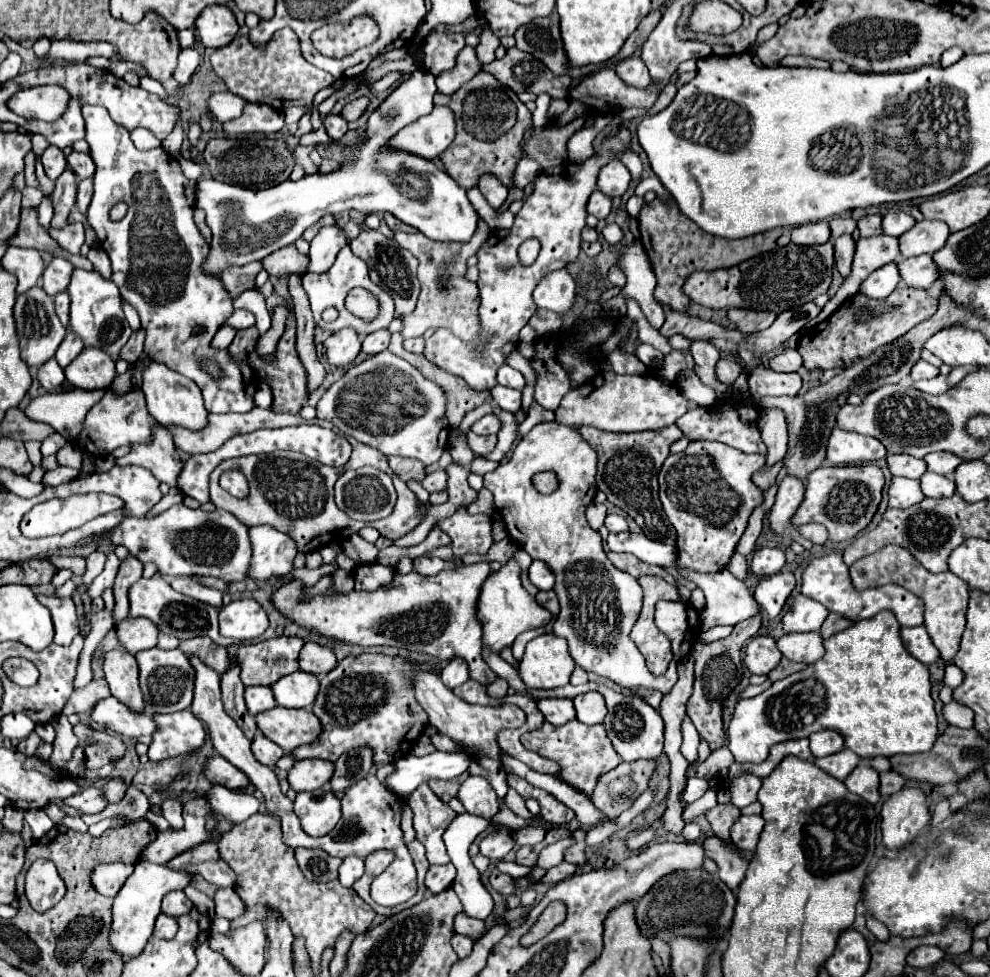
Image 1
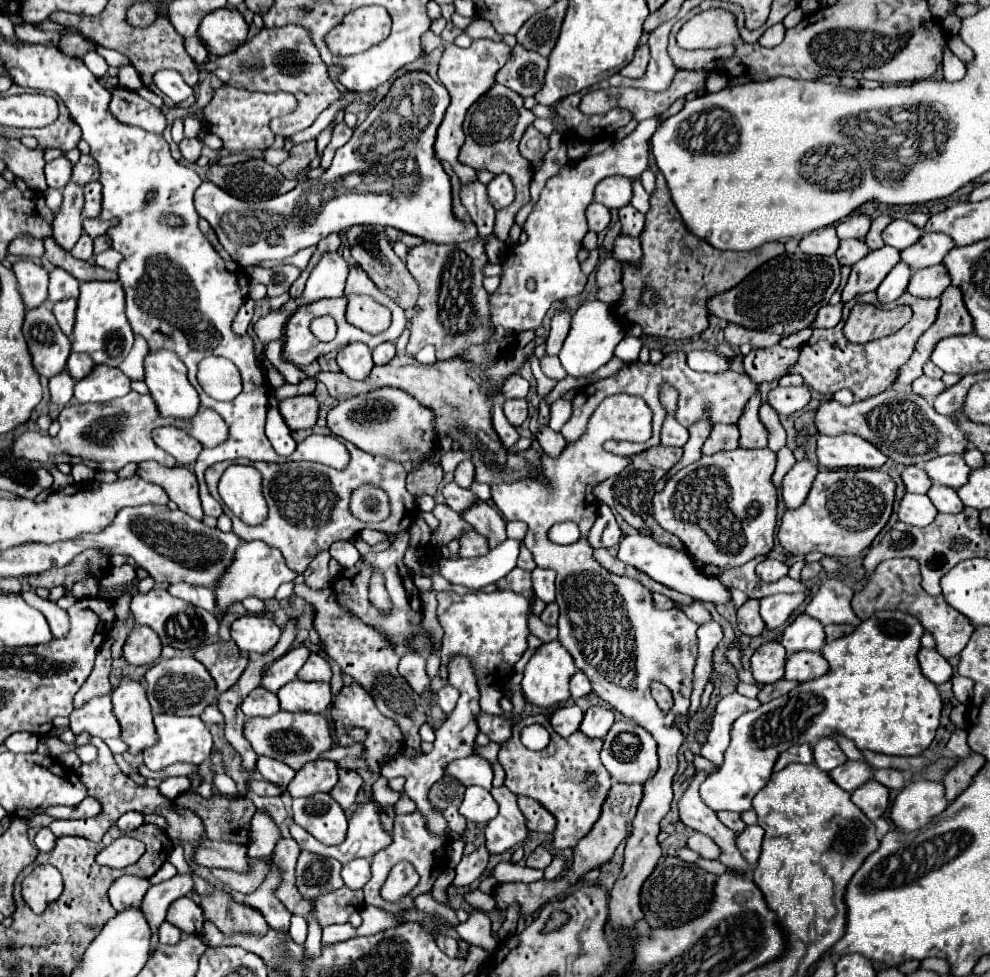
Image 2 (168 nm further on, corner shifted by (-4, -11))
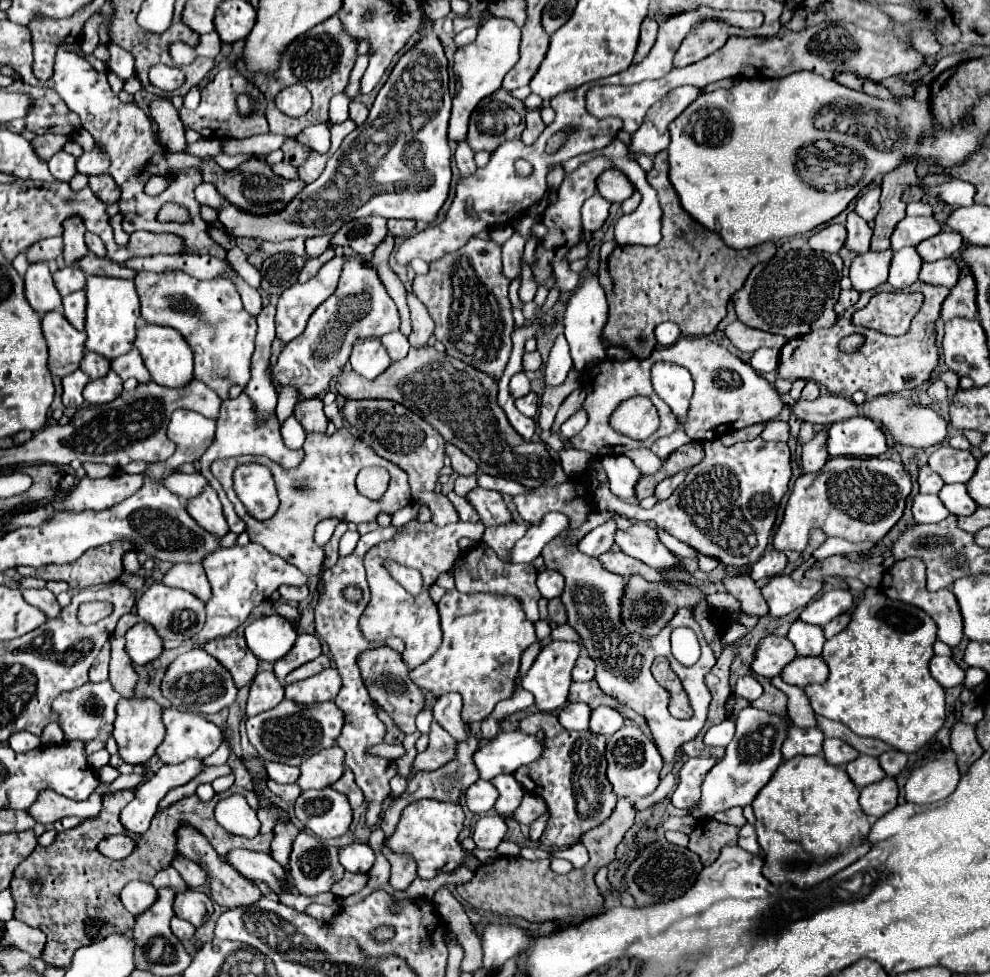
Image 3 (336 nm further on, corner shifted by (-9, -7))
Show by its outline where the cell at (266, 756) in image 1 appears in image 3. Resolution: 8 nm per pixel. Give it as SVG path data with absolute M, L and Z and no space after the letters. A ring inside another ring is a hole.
M266 762L266 772L268 772L268 778L278 782L278 784L296 782L300 776L298 768L288 766L288 764L276 764L276 762Z

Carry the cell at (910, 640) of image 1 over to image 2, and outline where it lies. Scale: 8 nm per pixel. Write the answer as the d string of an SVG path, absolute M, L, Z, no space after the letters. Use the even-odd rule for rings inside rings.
M921 648L919 654L919 664L921 664L921 670L923 670L923 676L929 678L933 684L943 684L951 678L951 664L937 654L937 650L929 650L929 648Z

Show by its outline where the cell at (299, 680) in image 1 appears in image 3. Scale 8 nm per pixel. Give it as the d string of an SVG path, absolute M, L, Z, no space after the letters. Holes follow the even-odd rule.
M326 668L316 676L310 676L302 682L294 682L286 686L286 698L298 704L314 704L314 702L328 702L334 700L340 692L342 680L336 668Z

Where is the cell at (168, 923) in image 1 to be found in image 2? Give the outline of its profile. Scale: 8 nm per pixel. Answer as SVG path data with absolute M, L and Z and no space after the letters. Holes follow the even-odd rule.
M163 922L159 926L159 942L161 944L177 944L179 940L181 940L181 930L179 928L175 928L169 922Z

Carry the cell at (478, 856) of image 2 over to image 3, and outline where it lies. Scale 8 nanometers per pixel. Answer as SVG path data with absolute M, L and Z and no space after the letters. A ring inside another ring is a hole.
M500 814L484 816L476 822L472 838L480 850L496 850L496 846L504 838L506 830L508 830L508 826Z

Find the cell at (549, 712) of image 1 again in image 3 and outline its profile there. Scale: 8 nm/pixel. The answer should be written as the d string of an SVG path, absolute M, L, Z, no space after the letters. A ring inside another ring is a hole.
M574 702L574 704L566 704L560 714L558 720L566 730L588 730L588 722L590 722L590 706L582 704L582 702Z

